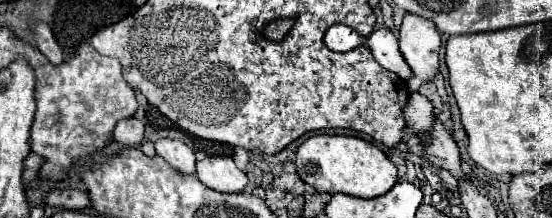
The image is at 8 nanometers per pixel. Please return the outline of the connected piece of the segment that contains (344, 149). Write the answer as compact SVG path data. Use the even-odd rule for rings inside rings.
M314 135L296 151L296 171L318 193L346 193L354 197L374 199L388 193L398 181L396 165L374 143L360 137Z

